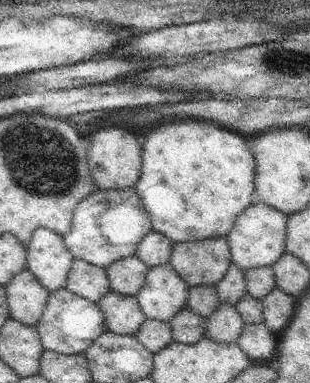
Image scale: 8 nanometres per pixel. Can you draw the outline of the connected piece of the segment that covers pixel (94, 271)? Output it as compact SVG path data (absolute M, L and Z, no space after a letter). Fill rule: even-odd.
M74 260L65 288L97 304L110 292L107 271L87 261Z

